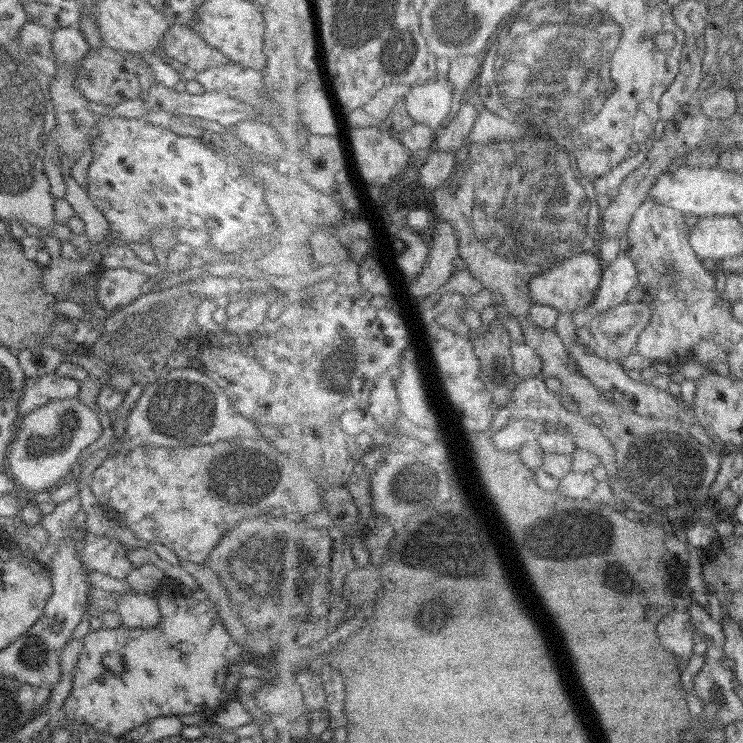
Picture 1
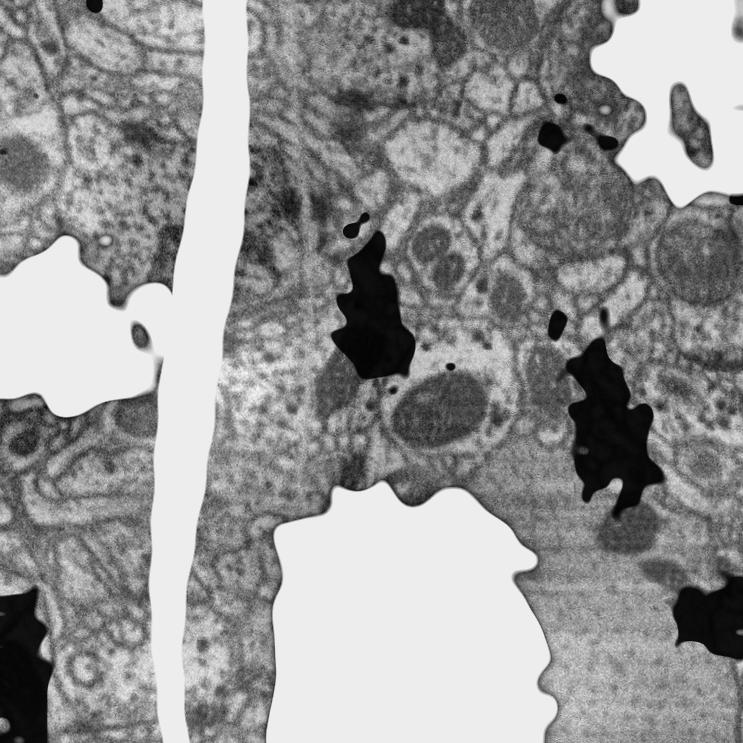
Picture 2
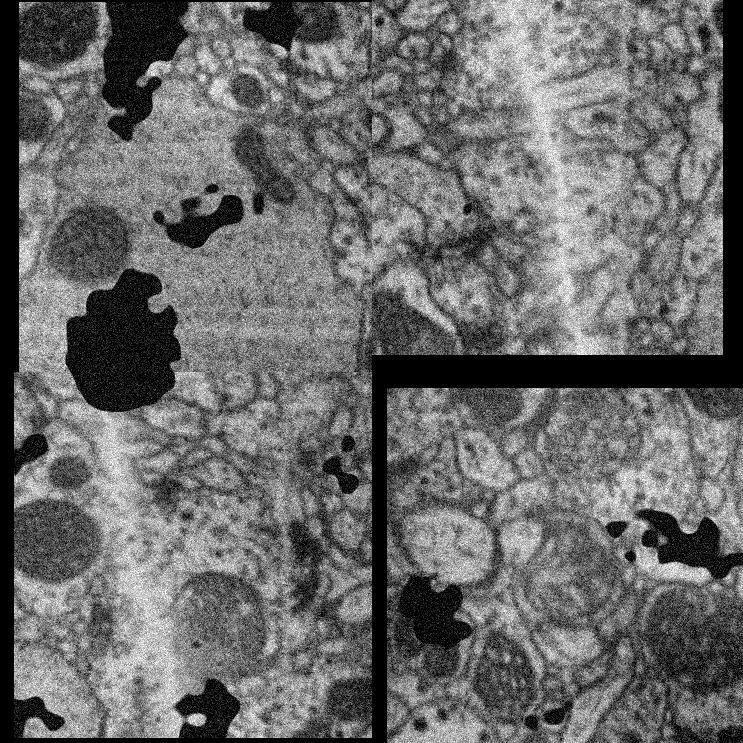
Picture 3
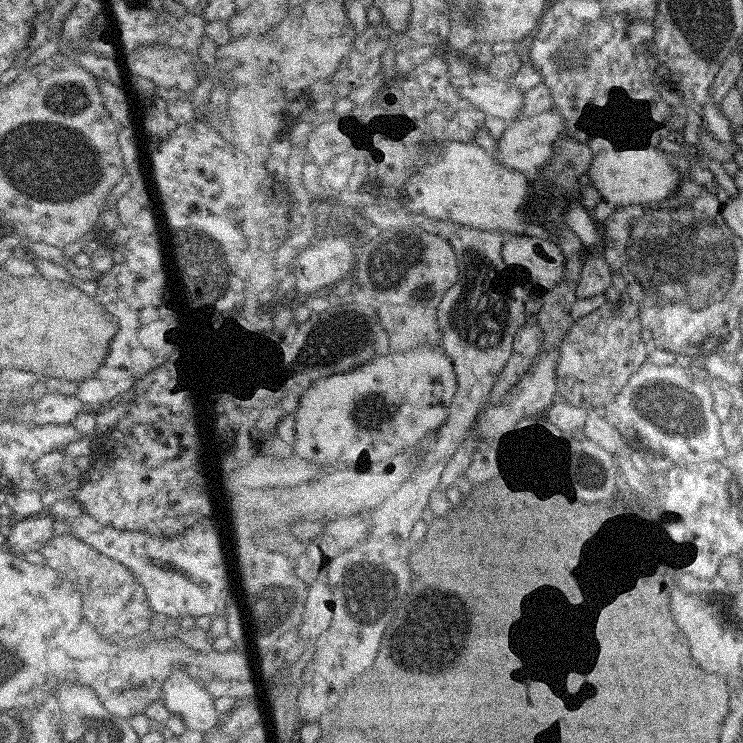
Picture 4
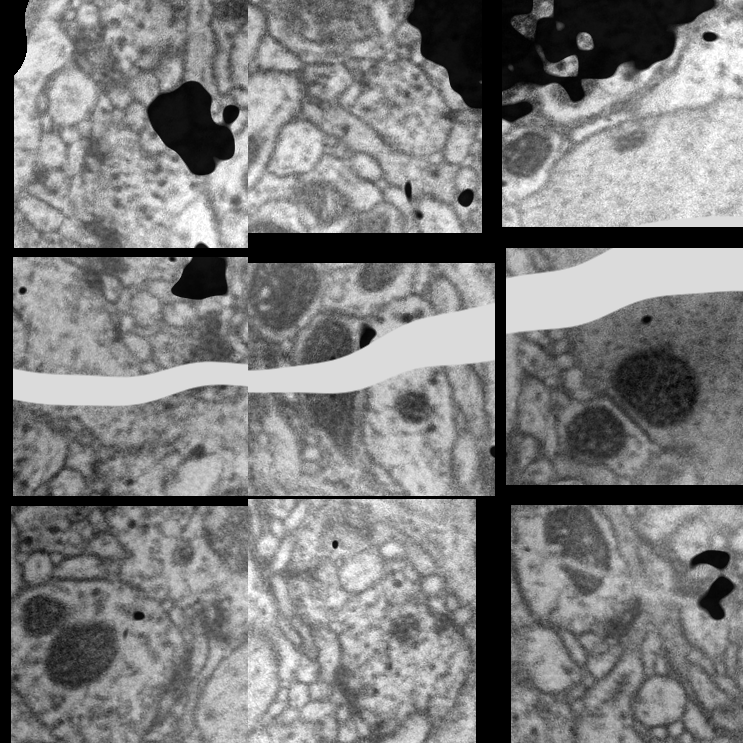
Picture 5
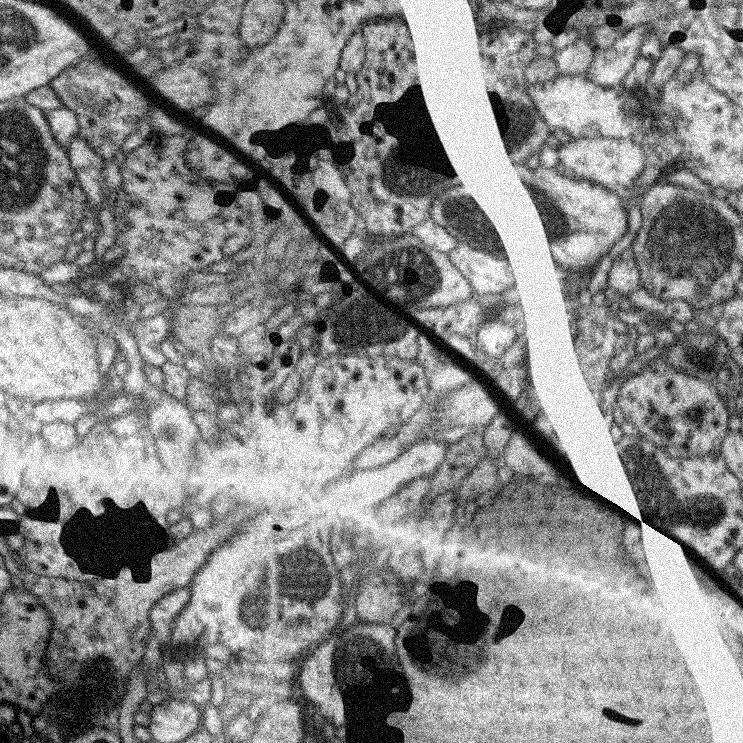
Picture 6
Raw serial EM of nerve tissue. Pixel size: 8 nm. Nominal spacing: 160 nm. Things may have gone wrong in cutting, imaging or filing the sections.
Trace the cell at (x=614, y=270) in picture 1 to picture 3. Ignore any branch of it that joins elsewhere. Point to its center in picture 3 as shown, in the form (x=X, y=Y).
(x=586, y=711)

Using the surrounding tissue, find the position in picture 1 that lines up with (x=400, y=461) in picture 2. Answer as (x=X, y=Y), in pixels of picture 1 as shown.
(x=410, y=448)

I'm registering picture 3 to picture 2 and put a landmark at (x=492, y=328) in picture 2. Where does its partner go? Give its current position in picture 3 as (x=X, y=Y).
(x=485, y=705)

